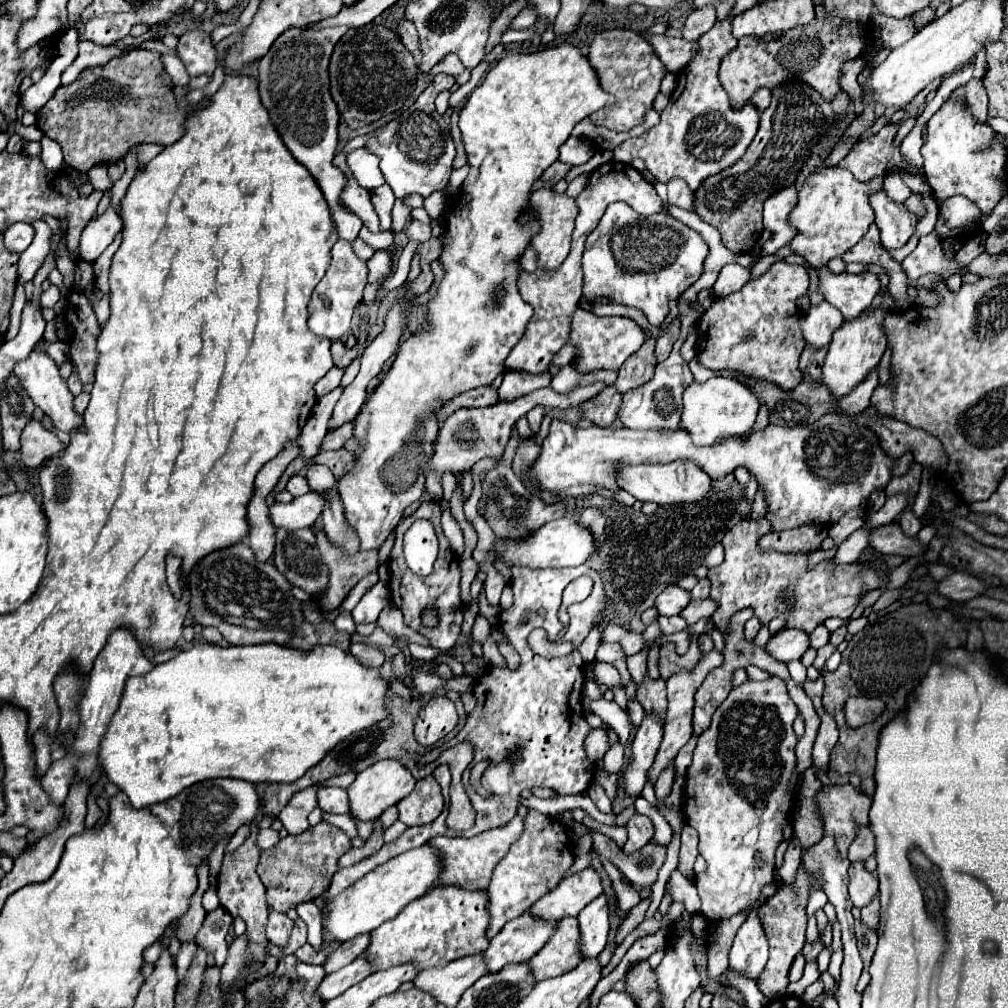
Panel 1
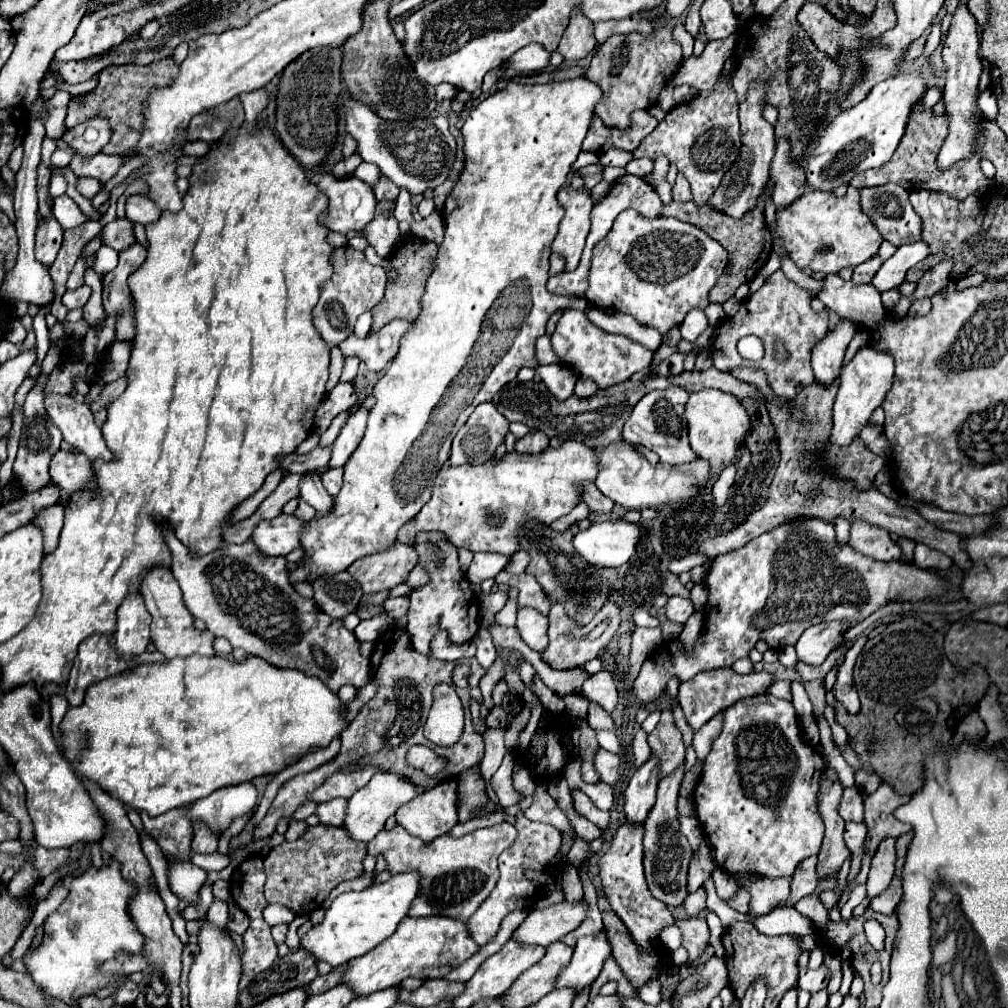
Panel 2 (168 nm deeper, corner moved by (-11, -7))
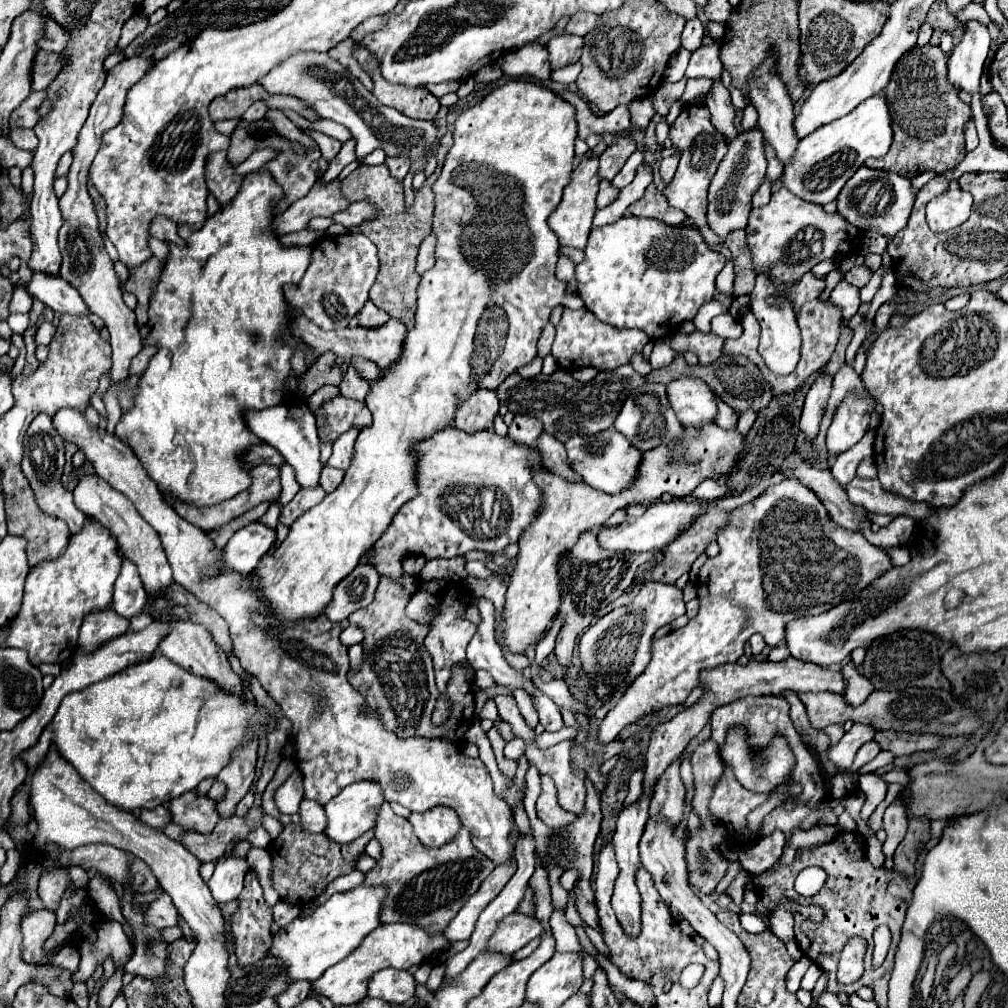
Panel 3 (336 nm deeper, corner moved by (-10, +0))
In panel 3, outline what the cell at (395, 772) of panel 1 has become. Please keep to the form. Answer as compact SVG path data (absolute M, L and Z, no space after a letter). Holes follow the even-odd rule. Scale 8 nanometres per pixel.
M356 782L346 786L332 802L324 806L328 816L326 834L330 840L346 844L362 836L364 832L374 828L376 810L380 810L380 802L384 794L380 792L378 782Z

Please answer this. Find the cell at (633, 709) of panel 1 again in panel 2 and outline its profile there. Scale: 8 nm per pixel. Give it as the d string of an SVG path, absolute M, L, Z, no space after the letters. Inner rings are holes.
M639 729L635 739L633 739L633 763L635 763L635 769L641 767L643 763L647 763L649 757L651 757L651 749L647 745L647 733L643 729Z

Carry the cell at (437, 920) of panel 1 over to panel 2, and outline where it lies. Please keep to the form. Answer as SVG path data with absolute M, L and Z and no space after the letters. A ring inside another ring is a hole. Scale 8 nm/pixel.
M405 917L401 925L397 925L395 933L389 935L381 945L377 945L377 949L371 949L365 957L359 957L357 961L349 961L339 983L351 987L355 997L363 997L381 989L395 987L405 977L417 977L423 981L443 977L477 951L479 945L469 937L465 923L453 921L449 917Z

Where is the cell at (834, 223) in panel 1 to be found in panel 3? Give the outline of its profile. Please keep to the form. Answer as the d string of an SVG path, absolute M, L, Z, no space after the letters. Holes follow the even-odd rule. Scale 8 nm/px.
M784 188L772 192L772 200L766 206L752 208L746 232L754 270L768 272L780 294L784 294L786 284L802 278L814 264L826 258L840 258L842 252L850 254L852 242L858 236L858 230L844 222L842 214L828 214L820 204L802 202L802 198Z

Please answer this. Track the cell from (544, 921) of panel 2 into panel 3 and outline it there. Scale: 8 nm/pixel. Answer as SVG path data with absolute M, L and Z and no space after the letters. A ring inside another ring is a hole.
M514 912L498 924L494 936L488 942L488 950L502 952L502 954L514 954L516 950L526 946L532 938L540 936L542 930L544 928L538 916L526 916L526 914Z

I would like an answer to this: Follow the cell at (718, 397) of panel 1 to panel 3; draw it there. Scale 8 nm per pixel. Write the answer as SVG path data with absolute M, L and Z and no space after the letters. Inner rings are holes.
M678 378L672 380L666 388L670 406L674 408L682 426L698 428L716 420L718 398L702 380Z

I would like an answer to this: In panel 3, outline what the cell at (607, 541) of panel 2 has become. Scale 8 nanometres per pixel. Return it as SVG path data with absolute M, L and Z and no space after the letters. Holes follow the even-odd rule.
M674 498L670 502L656 502L650 504L644 516L628 516L622 524L618 526L600 526L596 532L596 540L600 542L600 546L604 546L604 550L612 550L612 552L648 552L648 550L656 550L662 546L668 546L688 524L692 524L692 520L698 516L700 506L698 504L688 504L680 498Z

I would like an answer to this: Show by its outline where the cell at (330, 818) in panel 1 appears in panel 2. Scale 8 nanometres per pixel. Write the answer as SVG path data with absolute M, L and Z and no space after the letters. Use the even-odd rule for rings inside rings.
M501 823L485 829L477 829L463 837L443 835L431 845L417 841L401 825L391 831L381 831L373 841L369 841L369 855L383 855L387 861L387 871L391 875L417 871L421 877L421 887L411 903L409 917L451 917L457 921L467 921L483 899L491 893L497 883L497 857L515 841L517 829L511 823Z

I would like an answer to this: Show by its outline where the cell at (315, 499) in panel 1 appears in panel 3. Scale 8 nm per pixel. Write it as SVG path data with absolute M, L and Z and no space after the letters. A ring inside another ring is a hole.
M262 522L248 524L240 528L230 542L224 546L224 564L228 570L248 574L252 572L260 558L276 544L276 530Z

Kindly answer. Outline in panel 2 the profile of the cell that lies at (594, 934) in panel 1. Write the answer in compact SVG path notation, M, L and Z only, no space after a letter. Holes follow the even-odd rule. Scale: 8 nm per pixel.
M605 931L591 937L581 937L573 949L571 961L559 971L555 979L555 989L569 987L575 991L575 995L579 995L585 987L589 987L597 979L603 961L609 955L611 949L609 943L605 941Z

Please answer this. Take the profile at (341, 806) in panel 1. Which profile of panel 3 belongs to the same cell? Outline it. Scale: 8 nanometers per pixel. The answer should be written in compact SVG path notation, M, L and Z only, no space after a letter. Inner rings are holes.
M302 800L300 802L300 816L302 816L302 828L308 832L324 832L324 824L326 824L326 814L324 814L324 806L320 802L312 802L312 800Z

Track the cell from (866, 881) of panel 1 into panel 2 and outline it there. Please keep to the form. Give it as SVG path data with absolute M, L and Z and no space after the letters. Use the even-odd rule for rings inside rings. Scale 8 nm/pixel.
M887 837L879 843L879 849L873 857L871 863L871 871L869 871L869 879L867 879L867 895L879 895L887 889L887 885L891 883L891 877L895 873L895 837Z

